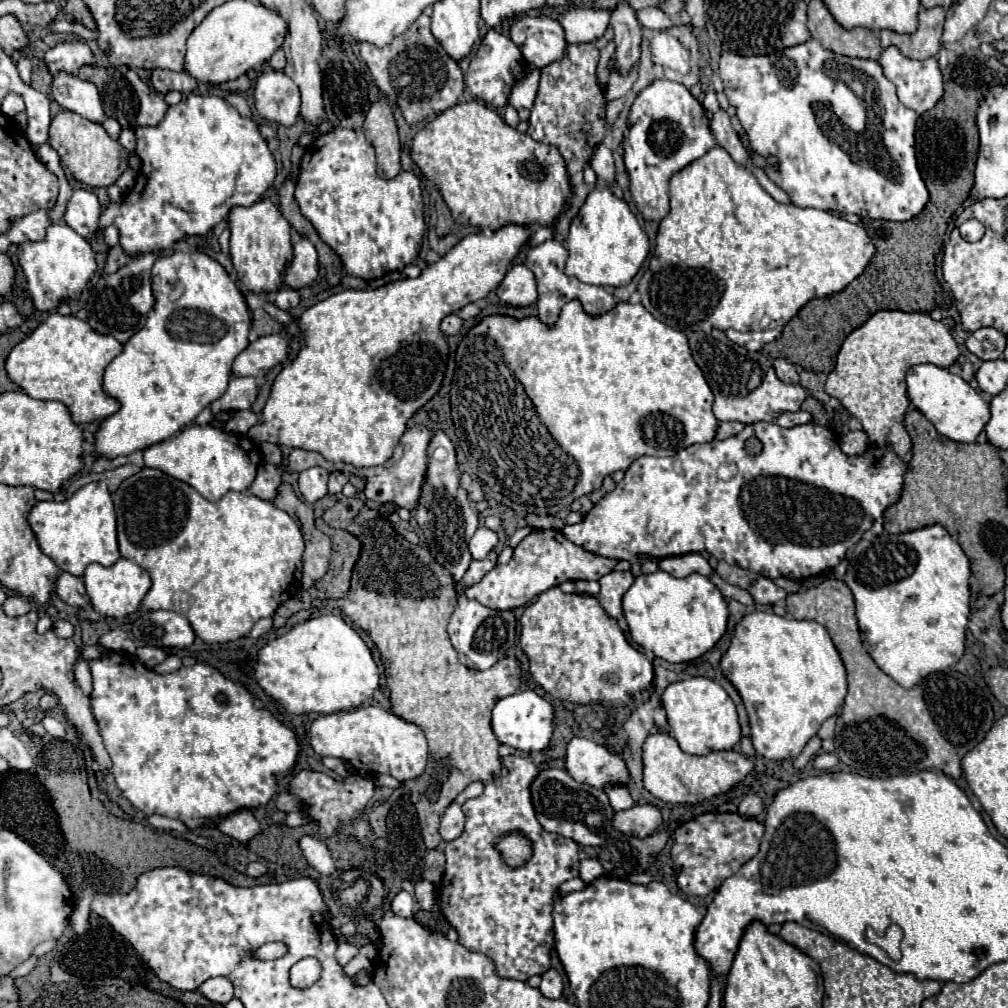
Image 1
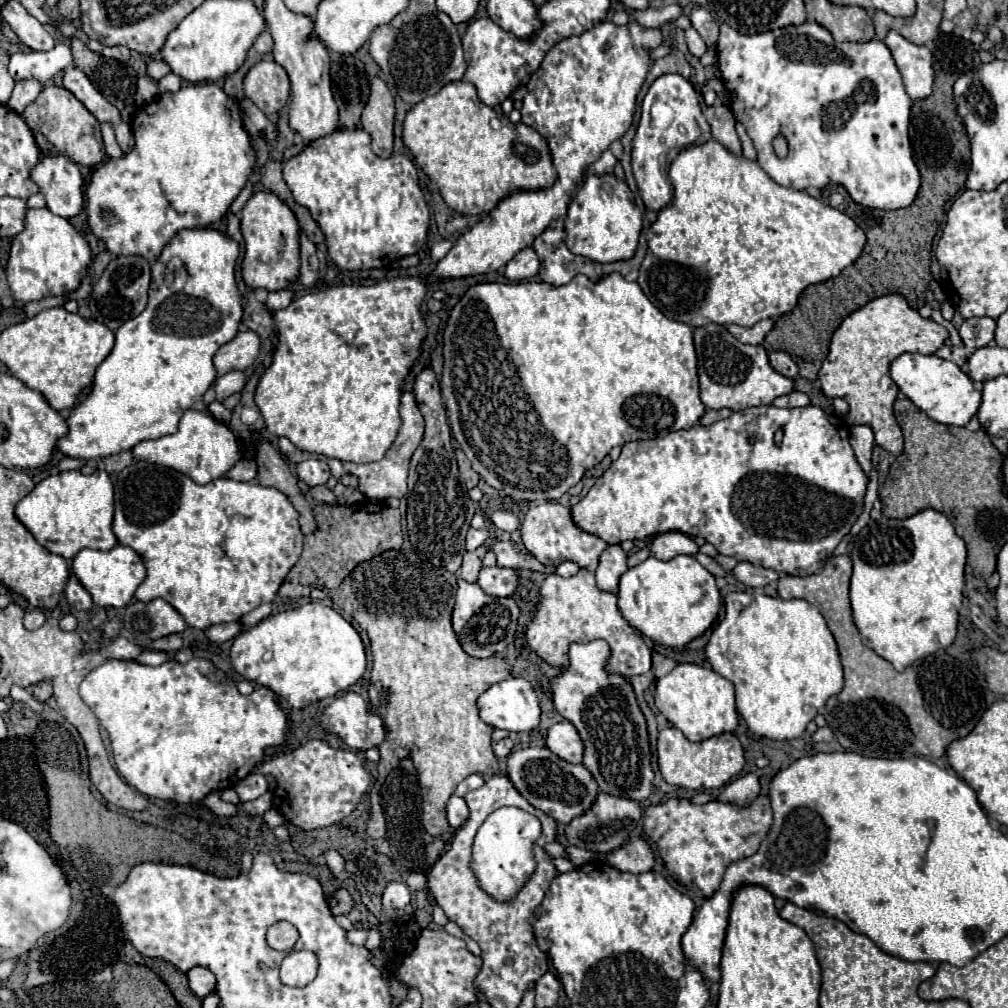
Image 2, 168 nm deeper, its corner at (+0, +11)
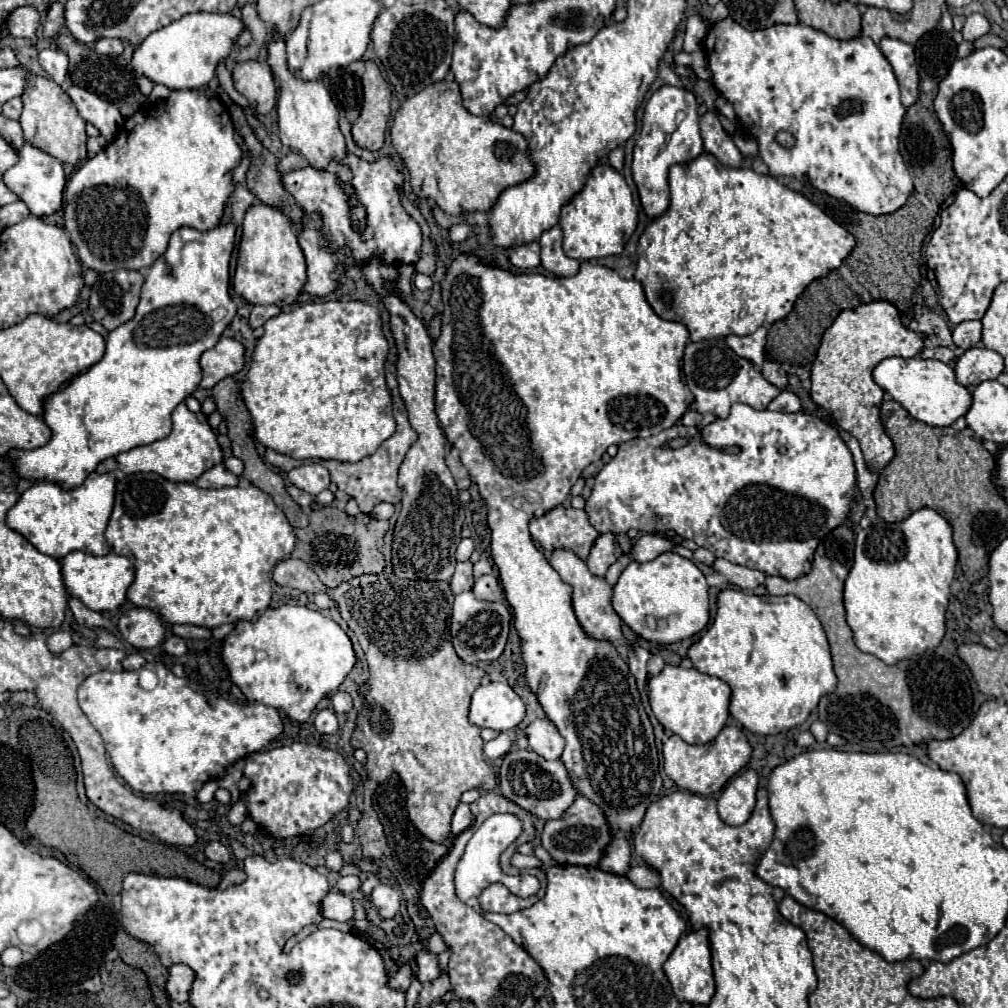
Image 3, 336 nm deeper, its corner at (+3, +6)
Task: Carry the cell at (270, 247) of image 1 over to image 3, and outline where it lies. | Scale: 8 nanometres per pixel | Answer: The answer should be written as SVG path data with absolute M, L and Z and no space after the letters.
M265 203L253 205L245 213L243 235L237 253L233 289L251 305L293 305L307 281L305 257L291 229L289 217Z

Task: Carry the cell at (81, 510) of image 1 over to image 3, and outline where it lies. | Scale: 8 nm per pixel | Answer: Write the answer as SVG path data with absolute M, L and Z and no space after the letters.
M91 473L81 487L63 491L55 483L33 483L7 513L7 525L21 533L41 553L63 559L71 551L85 551L91 555L107 555L111 547L105 541L105 527L113 509L115 475Z

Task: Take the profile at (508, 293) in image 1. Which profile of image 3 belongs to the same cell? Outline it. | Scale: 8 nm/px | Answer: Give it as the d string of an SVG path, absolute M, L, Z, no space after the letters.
M539 241L523 243L523 245L515 247L515 249L511 249L511 257L509 257L509 259L511 259L511 263L513 263L515 267L519 267L519 269L533 269L533 267L537 267L537 265L541 263L539 251L541 251Z

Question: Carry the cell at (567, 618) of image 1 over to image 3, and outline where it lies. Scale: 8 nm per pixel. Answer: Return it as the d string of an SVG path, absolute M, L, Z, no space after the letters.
M555 549L551 553L549 563L553 565L553 569L561 575L561 579L565 583L569 583L573 587L573 609L575 615L581 623L581 627L585 629L585 633L593 639L607 639L611 641L615 647L629 647L627 639L621 633L621 619L619 615L613 611L611 607L611 593L613 587L605 581L605 577L597 577L593 573L589 573L587 563L583 559L579 559L573 551L569 549Z

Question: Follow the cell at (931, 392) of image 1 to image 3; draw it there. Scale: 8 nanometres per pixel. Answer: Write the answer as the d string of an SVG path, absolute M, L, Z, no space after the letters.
M921 357L883 359L873 369L873 379L883 391L887 391L897 403L901 403L911 417L927 425L949 427L957 417L965 415L971 407L971 395L963 385L957 383L955 371L937 359L921 359Z

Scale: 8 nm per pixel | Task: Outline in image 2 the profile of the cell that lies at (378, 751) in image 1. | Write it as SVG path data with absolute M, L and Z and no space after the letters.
M346 692L340 698L336 698L324 712L320 726L324 732L340 738L350 750L354 752L366 752L368 748L380 748L380 744L386 740L388 730L384 728L384 720L378 712L368 710L366 700L356 692Z

